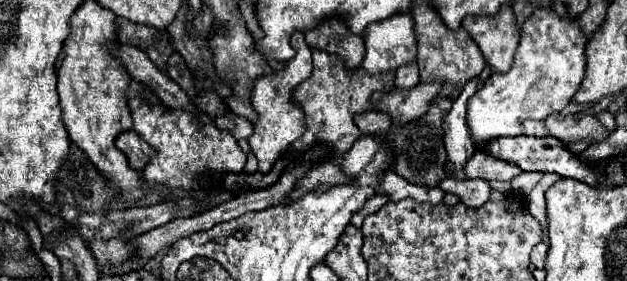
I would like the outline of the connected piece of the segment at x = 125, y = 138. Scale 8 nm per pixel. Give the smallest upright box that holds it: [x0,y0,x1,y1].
[115,130,155,172]

